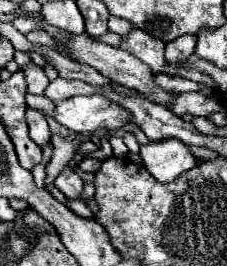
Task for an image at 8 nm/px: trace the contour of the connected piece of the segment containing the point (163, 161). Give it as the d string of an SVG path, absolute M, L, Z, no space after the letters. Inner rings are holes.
M176 139L140 145L140 157L146 171L150 171L150 175L160 183L170 183L180 173L196 165L196 157L190 153L190 149Z

